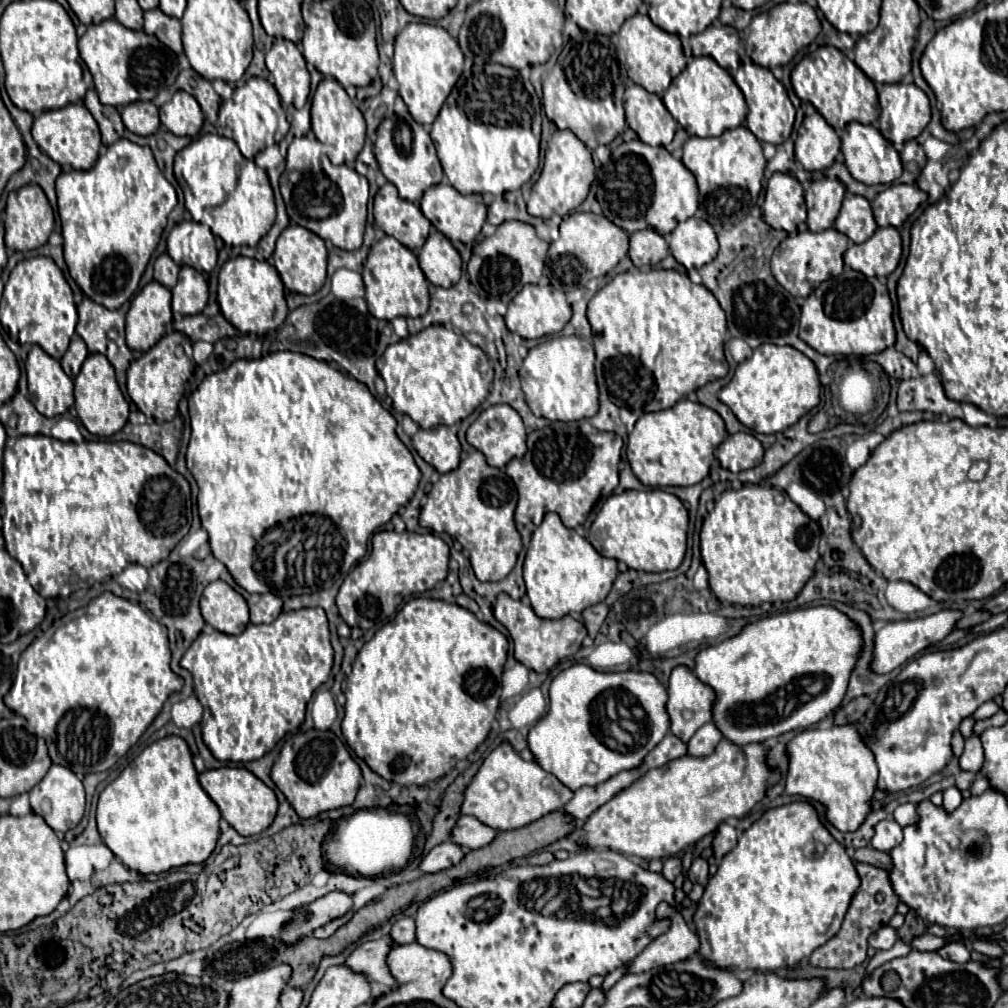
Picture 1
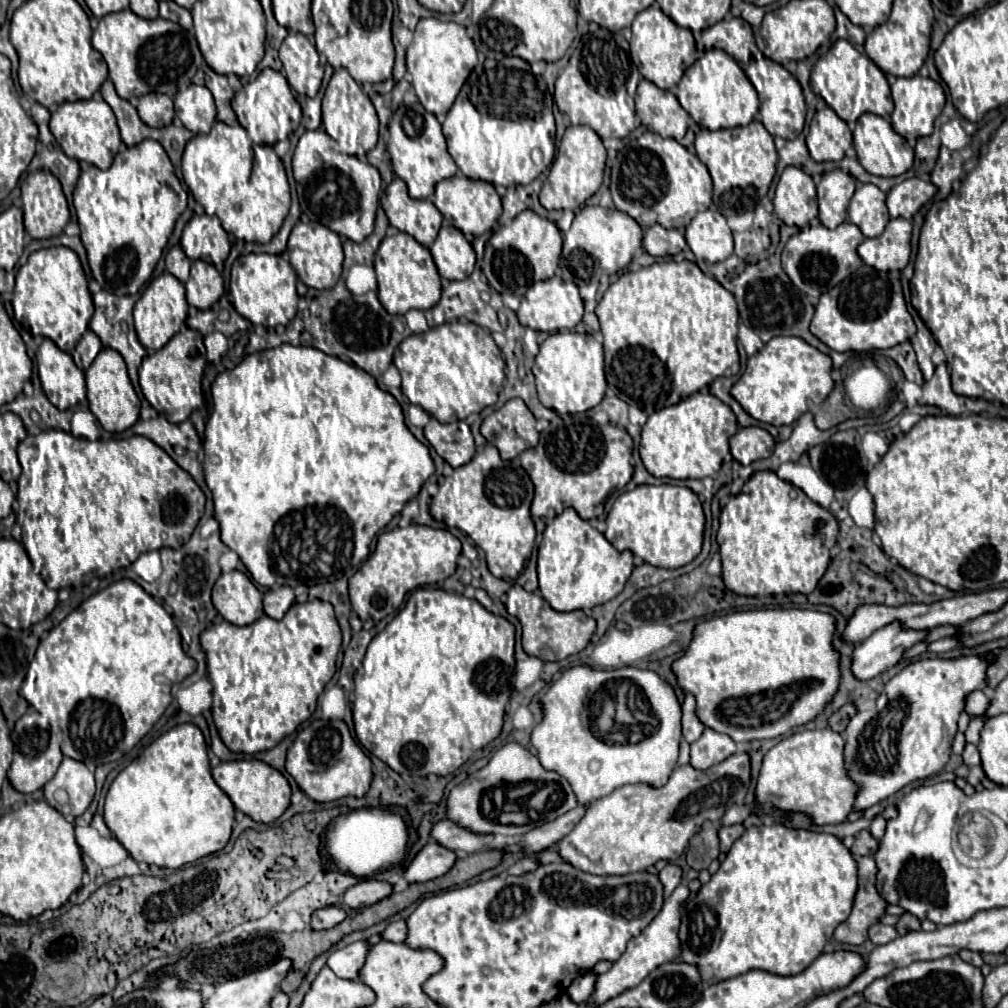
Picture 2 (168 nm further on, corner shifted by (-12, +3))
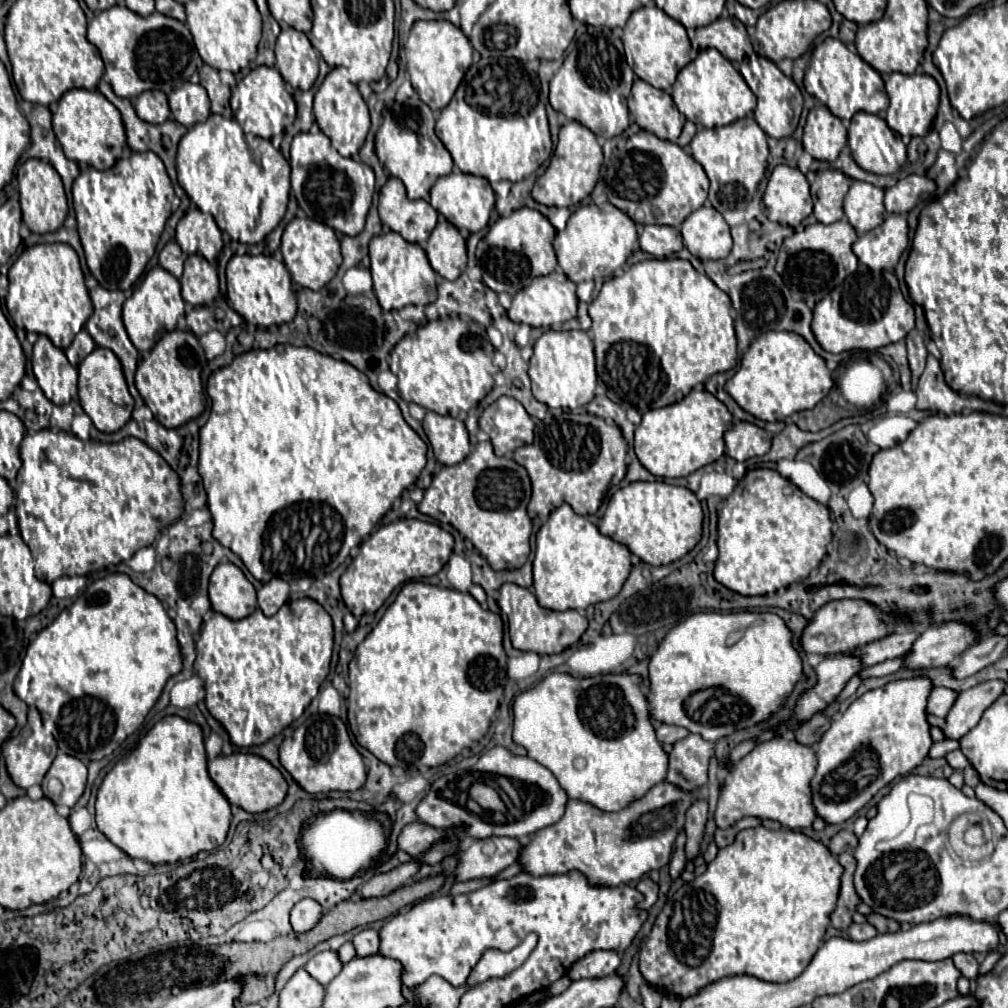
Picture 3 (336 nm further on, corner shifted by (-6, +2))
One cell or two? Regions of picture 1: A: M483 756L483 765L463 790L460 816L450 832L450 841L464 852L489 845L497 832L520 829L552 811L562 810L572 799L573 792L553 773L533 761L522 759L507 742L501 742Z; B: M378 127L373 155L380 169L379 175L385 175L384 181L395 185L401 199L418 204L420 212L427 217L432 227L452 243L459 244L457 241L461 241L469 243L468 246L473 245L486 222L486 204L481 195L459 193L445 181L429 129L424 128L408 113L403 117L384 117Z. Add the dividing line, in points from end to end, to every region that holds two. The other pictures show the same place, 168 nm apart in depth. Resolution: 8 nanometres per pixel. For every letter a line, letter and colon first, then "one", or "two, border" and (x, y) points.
A: two, border (460, 814), (470, 814), (497, 831)
B: two, border (444, 181), (429, 187), (422, 194), (419, 203)

